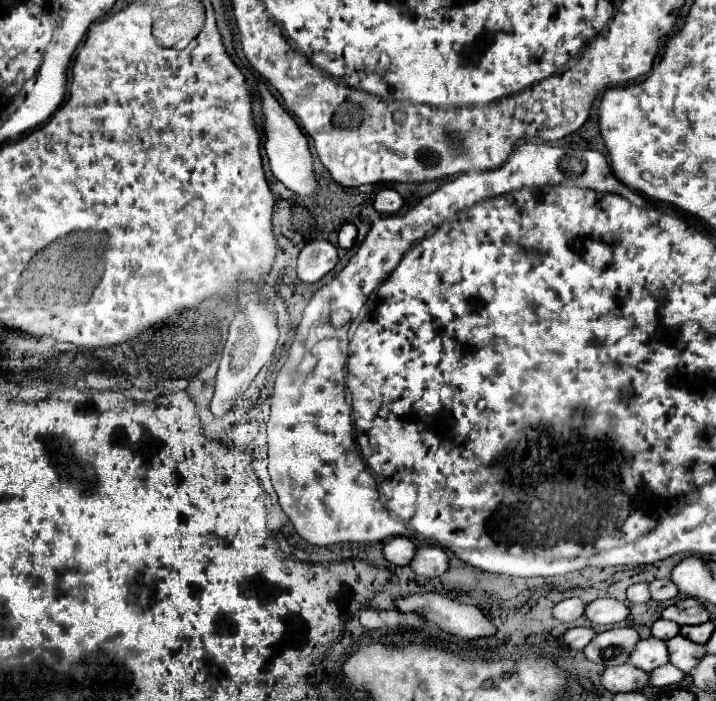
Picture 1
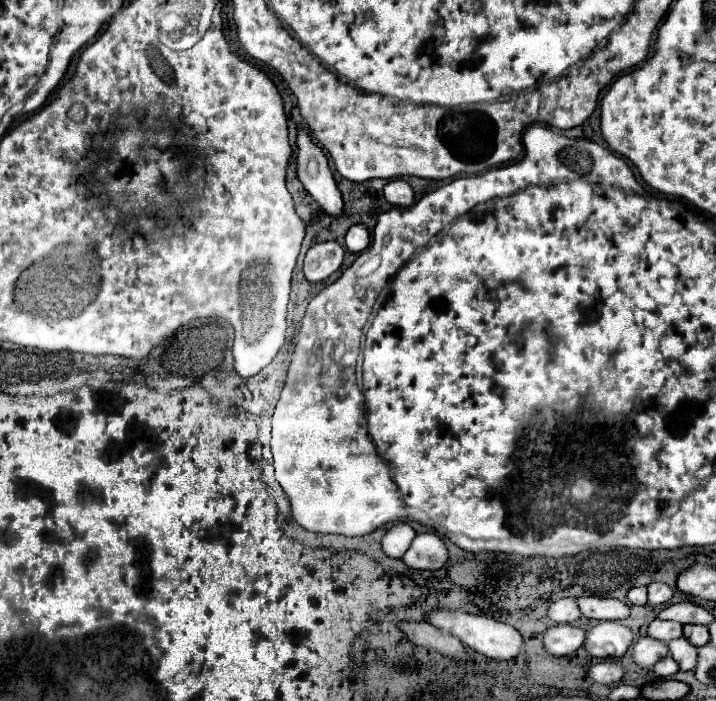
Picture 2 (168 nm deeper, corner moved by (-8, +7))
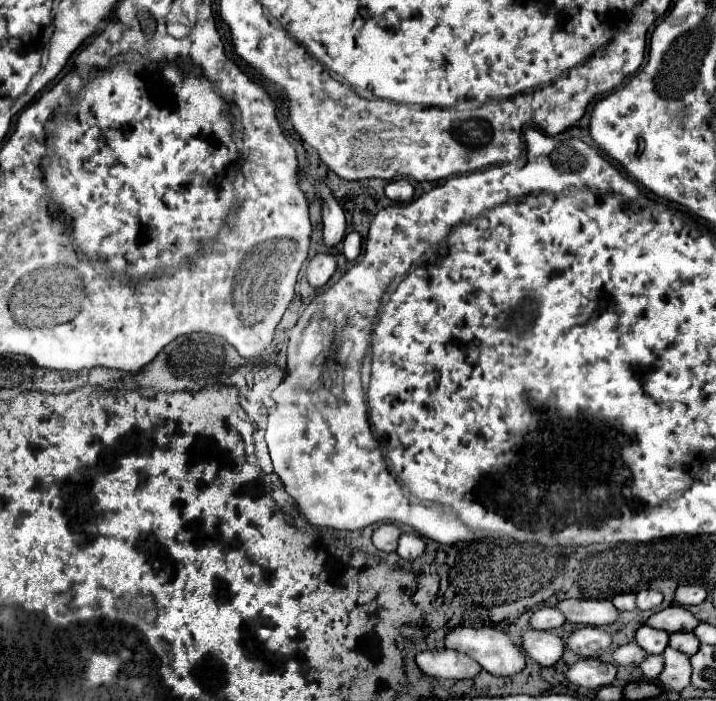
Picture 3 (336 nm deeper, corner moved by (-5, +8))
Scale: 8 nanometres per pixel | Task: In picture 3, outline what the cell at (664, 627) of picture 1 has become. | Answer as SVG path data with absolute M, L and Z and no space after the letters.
M643 625L639 631L637 631L637 637L635 637L637 645L647 651L647 653L663 653L667 643L669 643L669 635L665 631L657 631L653 627L647 627Z

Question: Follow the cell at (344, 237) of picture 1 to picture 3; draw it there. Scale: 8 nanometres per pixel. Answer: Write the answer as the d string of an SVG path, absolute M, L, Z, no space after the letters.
M353 231L343 239L343 255L347 257L347 261L355 261L359 253L361 253L361 235Z

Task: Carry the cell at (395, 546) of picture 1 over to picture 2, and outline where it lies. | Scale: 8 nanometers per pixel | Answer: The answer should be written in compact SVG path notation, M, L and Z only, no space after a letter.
M406 522L396 524L382 538L382 548L384 548L384 552L388 556L402 558L406 554L406 550L408 550L408 546L410 546L410 542L412 542L414 536L416 536L416 532L412 530L410 524L406 524Z

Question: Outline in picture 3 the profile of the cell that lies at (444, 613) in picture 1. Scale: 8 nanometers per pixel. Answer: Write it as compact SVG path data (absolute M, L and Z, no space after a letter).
M459 627L447 635L445 647L469 653L485 671L497 677L511 677L525 669L525 653L513 645L509 635L493 627Z

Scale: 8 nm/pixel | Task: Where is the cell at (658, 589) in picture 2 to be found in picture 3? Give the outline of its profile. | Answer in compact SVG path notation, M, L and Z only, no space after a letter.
M645 589L645 591L639 591L637 593L637 609L639 611L651 611L651 609L657 609L663 601L663 595L659 591L653 591L653 589Z

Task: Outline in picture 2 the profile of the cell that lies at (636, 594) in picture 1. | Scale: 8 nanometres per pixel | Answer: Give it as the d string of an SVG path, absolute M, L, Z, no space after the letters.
M644 586L632 588L632 590L628 592L628 600L630 600L630 604L640 604L640 606L644 606L644 604L648 602L648 590L646 590Z

